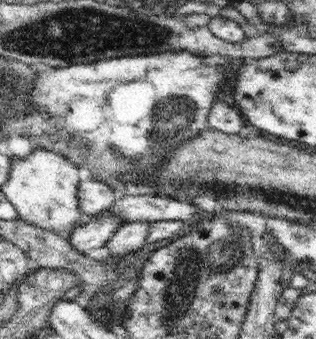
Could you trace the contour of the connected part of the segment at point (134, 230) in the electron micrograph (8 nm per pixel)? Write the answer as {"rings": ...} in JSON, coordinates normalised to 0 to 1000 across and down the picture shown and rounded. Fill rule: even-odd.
{"rings":[[[459,655],[383,661],[339,705],[345,767],[354,758],[389,758],[402,746],[430,743],[459,720]]]}

